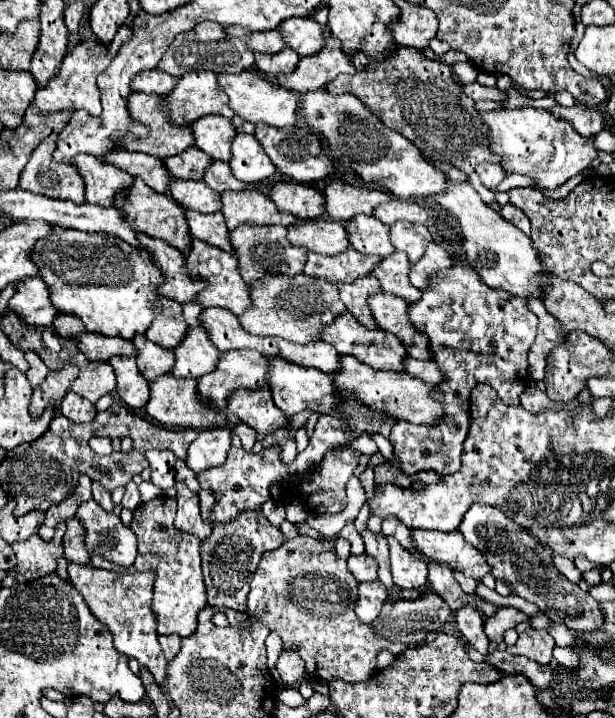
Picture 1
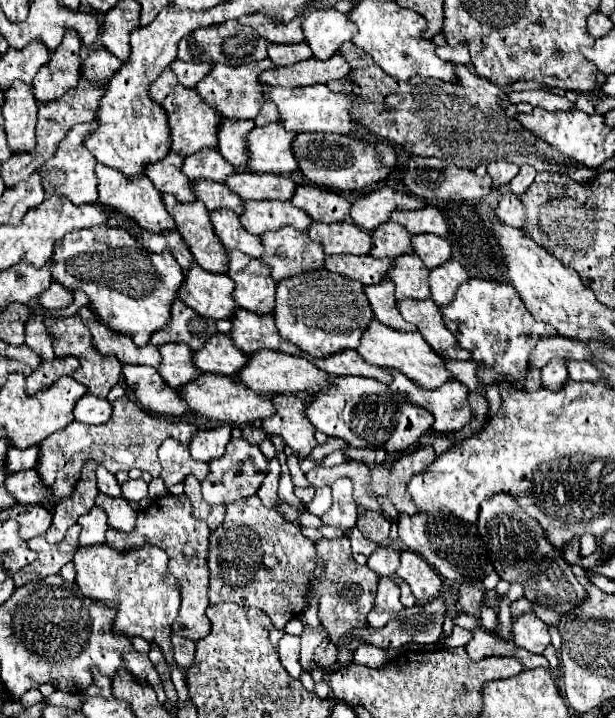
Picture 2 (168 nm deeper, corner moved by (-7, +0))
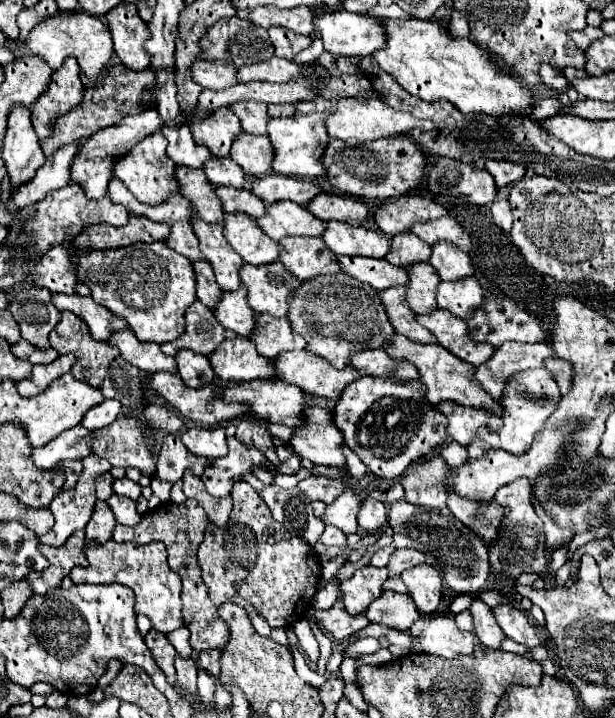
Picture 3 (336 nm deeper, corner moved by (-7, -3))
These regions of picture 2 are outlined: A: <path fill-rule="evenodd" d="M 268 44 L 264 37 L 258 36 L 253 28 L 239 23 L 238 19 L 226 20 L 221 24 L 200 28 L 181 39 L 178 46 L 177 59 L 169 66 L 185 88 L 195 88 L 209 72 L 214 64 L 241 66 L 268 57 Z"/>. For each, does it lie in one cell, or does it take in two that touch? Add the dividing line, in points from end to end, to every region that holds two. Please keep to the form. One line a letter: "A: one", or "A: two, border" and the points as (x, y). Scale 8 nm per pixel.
A: two, border (177, 59), (193, 62), (208, 61), (213, 64)

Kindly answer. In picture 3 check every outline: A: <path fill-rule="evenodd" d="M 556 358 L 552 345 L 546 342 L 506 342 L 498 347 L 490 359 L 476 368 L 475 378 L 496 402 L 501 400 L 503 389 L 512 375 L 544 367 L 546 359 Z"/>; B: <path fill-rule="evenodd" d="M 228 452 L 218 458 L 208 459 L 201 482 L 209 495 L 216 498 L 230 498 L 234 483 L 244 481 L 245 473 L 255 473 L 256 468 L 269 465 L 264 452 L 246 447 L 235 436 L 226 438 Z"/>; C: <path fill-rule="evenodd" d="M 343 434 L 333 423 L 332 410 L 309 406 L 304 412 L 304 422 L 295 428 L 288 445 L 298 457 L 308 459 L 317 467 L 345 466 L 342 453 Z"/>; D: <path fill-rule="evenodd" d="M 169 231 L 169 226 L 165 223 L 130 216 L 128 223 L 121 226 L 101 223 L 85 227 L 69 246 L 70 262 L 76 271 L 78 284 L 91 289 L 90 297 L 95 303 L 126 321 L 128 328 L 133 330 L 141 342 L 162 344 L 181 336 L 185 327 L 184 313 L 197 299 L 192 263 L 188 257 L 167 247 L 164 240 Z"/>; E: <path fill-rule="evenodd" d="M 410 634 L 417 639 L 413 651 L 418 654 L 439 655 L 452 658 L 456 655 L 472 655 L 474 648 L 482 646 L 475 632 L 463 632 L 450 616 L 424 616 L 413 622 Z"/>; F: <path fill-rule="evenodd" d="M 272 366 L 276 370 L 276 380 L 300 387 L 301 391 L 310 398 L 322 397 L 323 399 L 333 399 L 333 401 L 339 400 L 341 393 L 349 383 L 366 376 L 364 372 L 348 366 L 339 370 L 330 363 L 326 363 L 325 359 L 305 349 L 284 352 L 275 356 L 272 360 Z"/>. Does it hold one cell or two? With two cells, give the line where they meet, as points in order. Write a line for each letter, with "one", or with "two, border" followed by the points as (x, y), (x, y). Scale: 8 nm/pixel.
A: one
B: one
C: one
D: two, border (163, 241), (139, 241), (124, 246), (103, 249), (70, 246)
E: one
F: one

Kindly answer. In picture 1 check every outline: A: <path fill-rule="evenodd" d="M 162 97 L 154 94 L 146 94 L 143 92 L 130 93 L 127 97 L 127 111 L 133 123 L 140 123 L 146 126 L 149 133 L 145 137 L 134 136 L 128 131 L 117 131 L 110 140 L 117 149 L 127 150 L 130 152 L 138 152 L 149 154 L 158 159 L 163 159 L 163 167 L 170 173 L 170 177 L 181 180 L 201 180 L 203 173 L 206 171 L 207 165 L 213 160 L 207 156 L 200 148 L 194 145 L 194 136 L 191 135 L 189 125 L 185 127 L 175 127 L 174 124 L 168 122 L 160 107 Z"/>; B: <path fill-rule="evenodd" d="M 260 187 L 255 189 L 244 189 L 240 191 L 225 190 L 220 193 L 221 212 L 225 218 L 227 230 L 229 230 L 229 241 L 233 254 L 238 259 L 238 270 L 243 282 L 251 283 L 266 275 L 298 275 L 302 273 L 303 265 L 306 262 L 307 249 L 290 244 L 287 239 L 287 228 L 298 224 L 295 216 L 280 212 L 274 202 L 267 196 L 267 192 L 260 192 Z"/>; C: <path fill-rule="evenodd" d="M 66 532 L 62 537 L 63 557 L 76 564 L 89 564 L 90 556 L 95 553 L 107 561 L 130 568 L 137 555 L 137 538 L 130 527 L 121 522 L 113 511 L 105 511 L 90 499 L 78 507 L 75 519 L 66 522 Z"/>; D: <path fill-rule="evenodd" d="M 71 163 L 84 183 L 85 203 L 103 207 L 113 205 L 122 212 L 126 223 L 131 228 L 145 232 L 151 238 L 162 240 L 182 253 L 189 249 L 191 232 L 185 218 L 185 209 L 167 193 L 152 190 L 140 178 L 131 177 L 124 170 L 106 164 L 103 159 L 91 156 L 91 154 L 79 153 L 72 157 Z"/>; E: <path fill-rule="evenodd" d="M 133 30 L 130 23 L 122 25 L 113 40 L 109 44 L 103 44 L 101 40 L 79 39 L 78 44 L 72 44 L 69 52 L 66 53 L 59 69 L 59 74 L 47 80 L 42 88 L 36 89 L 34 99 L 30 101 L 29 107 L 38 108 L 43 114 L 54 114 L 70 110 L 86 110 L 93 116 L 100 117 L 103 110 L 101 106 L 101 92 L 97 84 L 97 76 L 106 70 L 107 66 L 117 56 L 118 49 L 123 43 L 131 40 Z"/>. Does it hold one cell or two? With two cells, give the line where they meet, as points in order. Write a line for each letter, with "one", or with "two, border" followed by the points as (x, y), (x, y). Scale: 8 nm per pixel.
A: two, border (192, 145), (188, 145), (173, 155), (167, 155), (163, 159)
B: two, border (286, 228), (279, 224), (257, 225), (242, 223), (229, 231)
C: two, border (75, 519), (82, 527), (84, 547), (90, 555)
D: two, border (133, 177), (131, 183), (123, 187), (113, 197), (113, 204)
E: one

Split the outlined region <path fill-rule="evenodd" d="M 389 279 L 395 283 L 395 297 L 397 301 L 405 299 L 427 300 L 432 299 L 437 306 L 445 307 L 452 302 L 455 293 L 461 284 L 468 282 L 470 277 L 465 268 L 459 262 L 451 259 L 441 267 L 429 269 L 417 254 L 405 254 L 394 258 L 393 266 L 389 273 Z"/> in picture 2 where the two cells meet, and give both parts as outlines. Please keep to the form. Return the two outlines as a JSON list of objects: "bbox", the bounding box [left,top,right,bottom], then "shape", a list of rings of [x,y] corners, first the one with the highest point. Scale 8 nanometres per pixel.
[{"bbox":[389,254,430,301],"shape":[[[405,254],[394,258],[389,279],[395,283],[397,301],[405,299],[430,299],[428,276],[430,269],[417,254]]]},{"bbox":[428,259,470,307],"shape":[[[454,259],[449,260],[441,267],[430,269],[428,276],[430,299],[437,306],[445,307],[452,302],[461,284],[468,282],[468,280],[470,277],[465,268]]]}]

